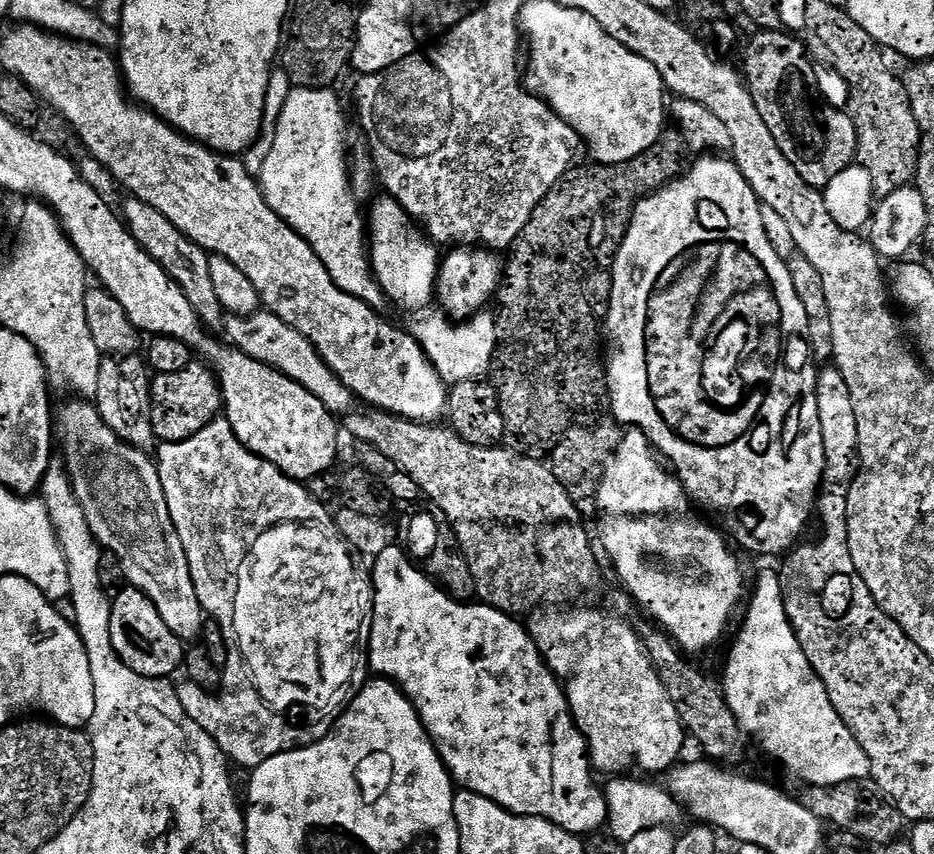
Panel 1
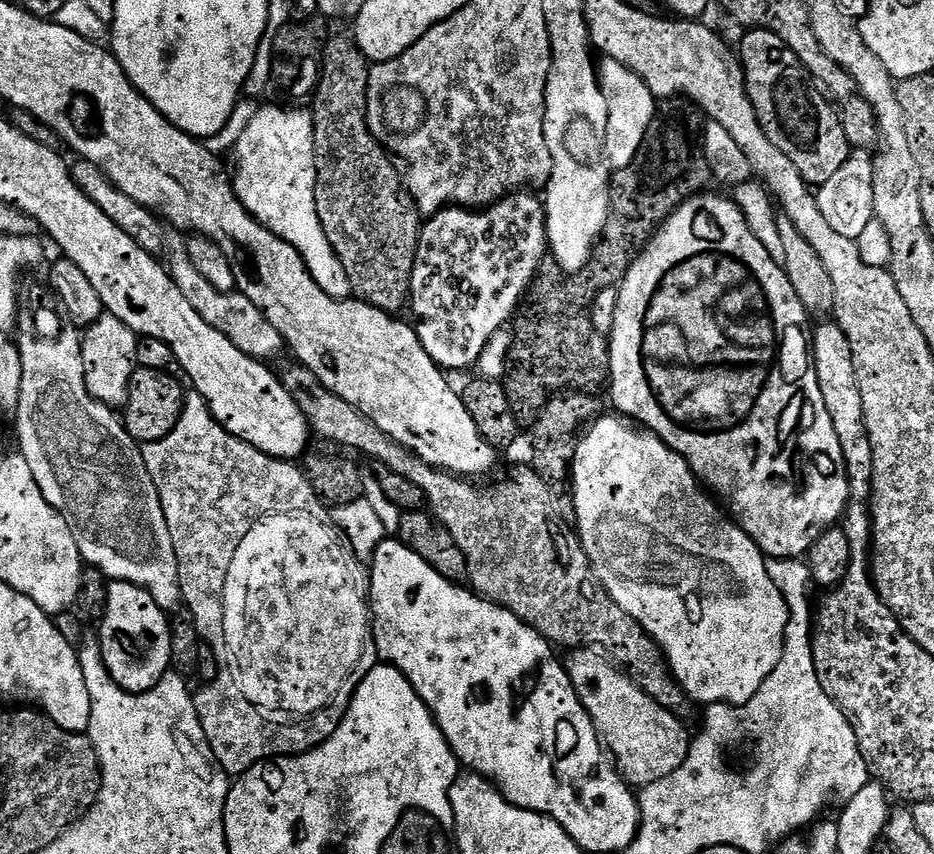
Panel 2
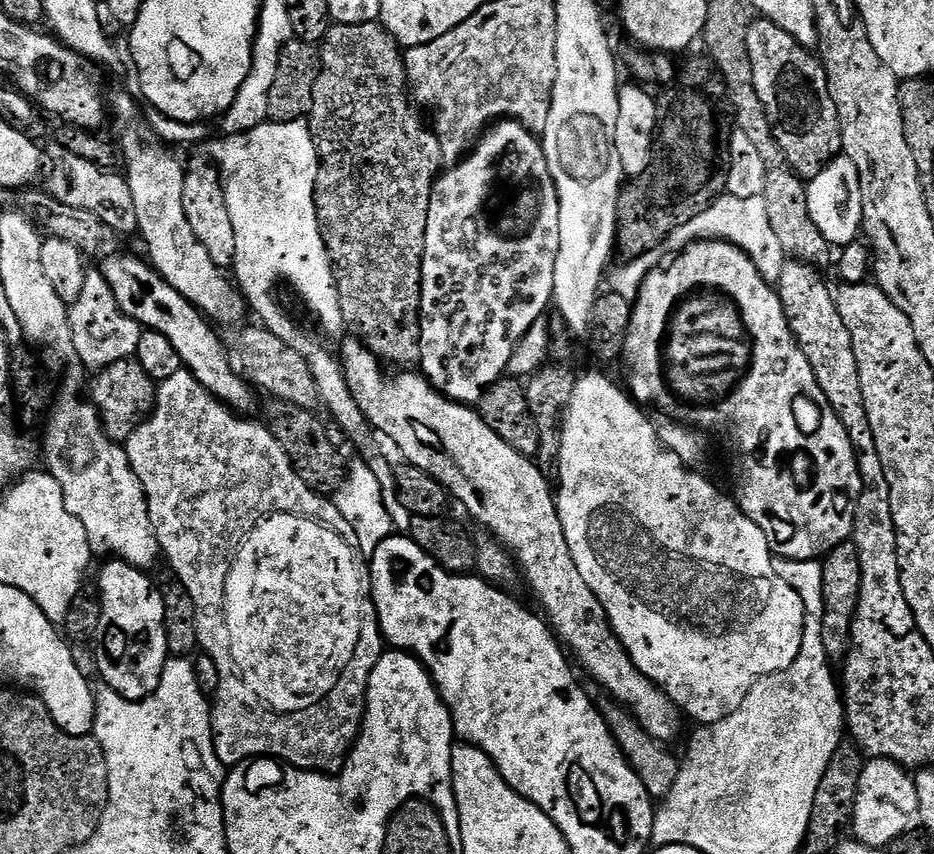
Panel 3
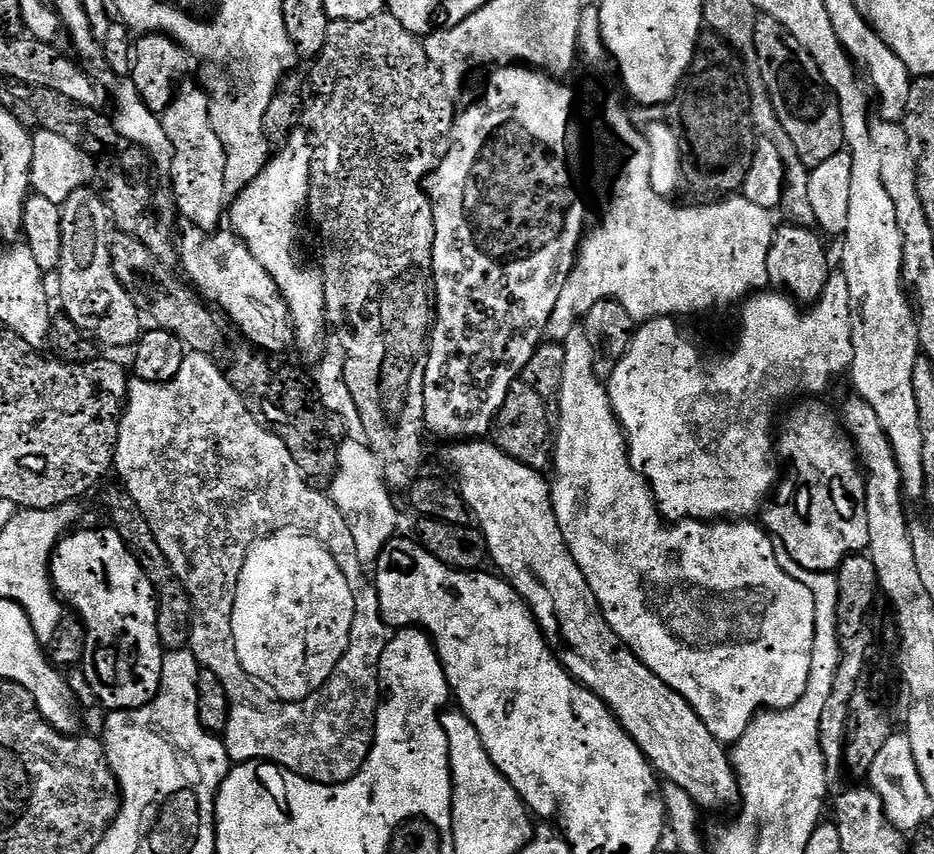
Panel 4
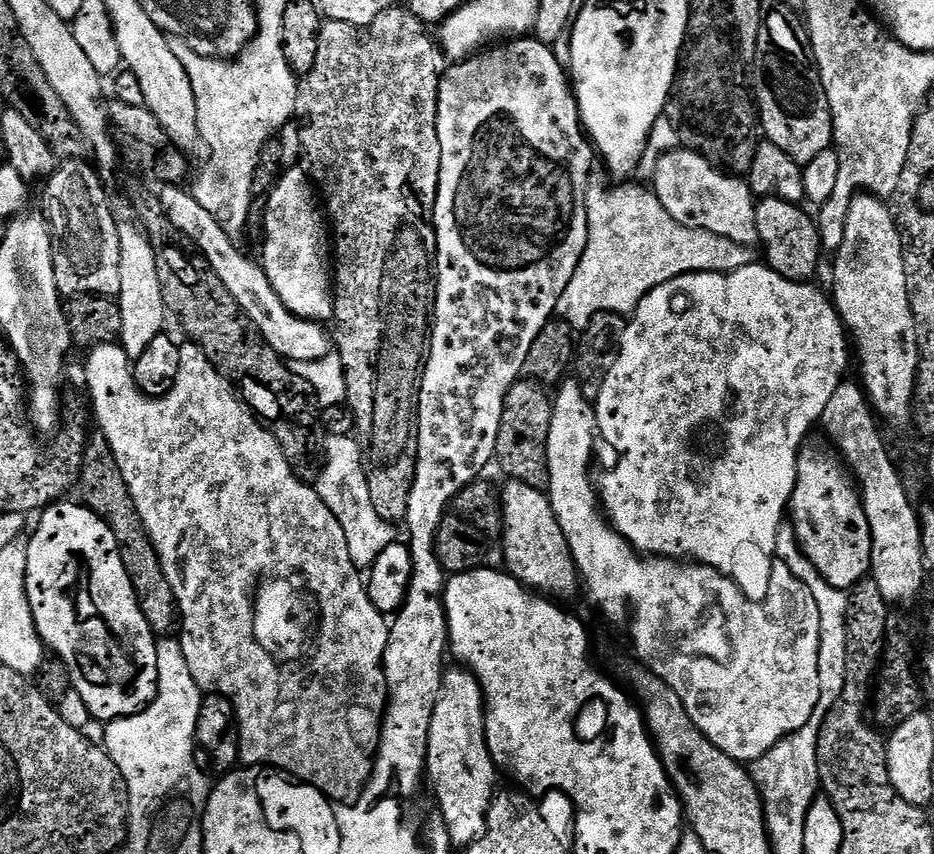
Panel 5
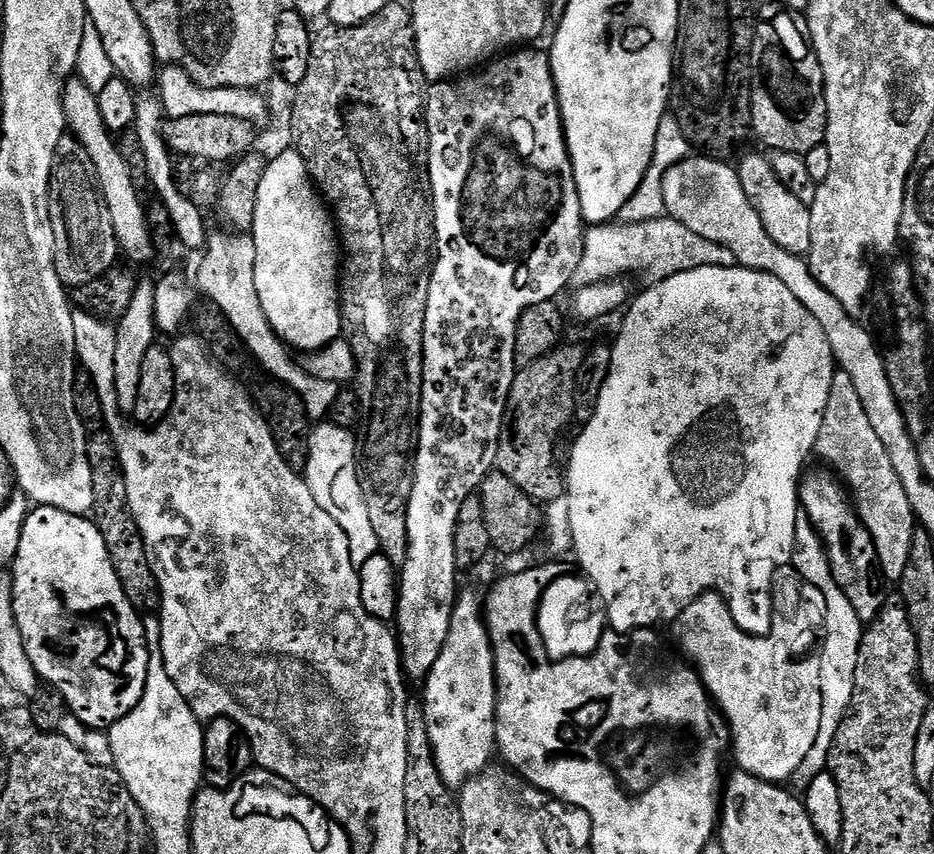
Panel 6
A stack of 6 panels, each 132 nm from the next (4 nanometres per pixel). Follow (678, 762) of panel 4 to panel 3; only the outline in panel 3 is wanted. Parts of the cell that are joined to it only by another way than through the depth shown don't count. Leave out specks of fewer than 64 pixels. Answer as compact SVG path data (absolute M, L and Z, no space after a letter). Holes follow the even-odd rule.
M351 339L338 349L339 361L352 398L376 432L385 432L396 443L397 450L404 455L403 459L407 463L433 476L442 487L447 488L449 497L455 503L457 500L488 531L485 533L491 534L512 553L523 579L524 576L528 579L533 594L540 599L545 612L543 615L561 645L571 653L574 660L576 655L577 662L616 699L613 701L631 712L653 740L669 742L674 739L680 732L682 713L655 682L646 678L638 666L634 666L628 651L616 637L602 602L598 602L594 590L590 590L582 574L578 574L578 566L574 566L574 558L570 558L570 546L566 546L566 534L562 534L562 522L556 513L553 485L548 485L547 478L540 473L541 465L502 442L502 438L498 438L498 434L486 426L475 407L448 399L436 391L419 371L404 370L401 376L387 376L384 373L385 365L377 360L373 352L359 339Z

